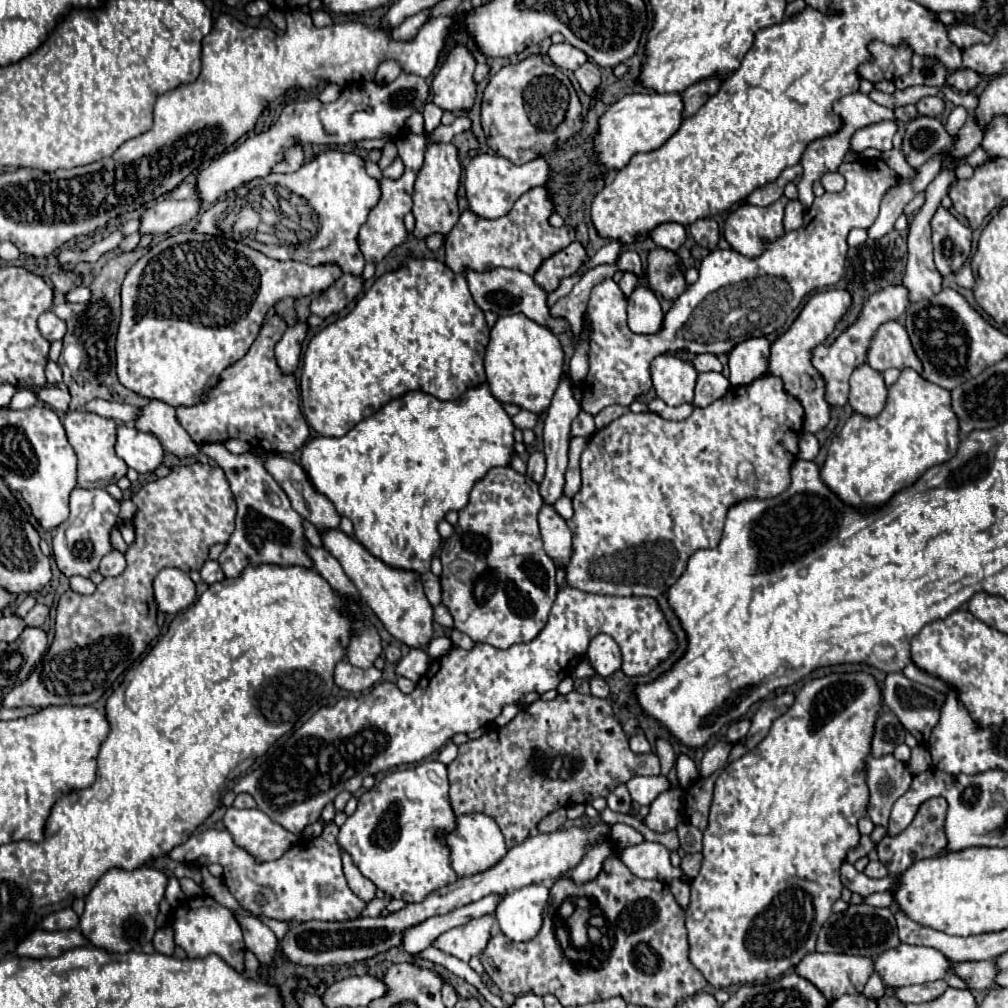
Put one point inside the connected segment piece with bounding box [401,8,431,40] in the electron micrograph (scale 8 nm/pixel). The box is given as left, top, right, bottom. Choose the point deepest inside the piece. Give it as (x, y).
(409, 28)

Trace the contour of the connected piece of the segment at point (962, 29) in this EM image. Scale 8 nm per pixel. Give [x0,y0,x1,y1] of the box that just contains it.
[949,24,991,50]

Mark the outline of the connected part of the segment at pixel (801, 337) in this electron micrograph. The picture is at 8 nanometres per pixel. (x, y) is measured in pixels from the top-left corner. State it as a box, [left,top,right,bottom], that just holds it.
[767,288,853,434]

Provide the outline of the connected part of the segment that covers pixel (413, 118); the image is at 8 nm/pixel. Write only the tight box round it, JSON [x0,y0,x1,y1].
[405,112,425,134]

